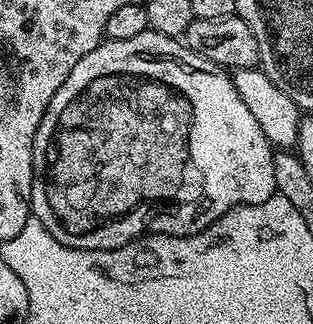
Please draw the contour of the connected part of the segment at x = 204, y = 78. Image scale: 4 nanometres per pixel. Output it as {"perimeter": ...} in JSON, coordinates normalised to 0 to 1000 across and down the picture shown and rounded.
{"perimeter":[[[476,93],[447,102],[447,114],[409,114],[409,127],[339,120],[316,145],[294,151],[294,164],[281,164],[281,176],[243,188],[243,213],[230,213],[230,225],[217,225],[204,262],[192,262],[192,275],[166,299],[166,312],[115,398],[115,423],[109,426],[109,556],[102,559],[102,596],[96,599],[96,645],[105,673],[134,685],[134,710],[160,728],[163,741],[192,744],[204,756],[243,769],[371,769],[383,756],[409,756],[425,738],[444,738],[450,725],[473,722],[623,725],[652,707],[665,707],[665,694],[677,694],[677,682],[690,682],[716,657],[738,651],[744,639],[770,639],[776,627],[831,633],[831,620],[856,620],[856,608],[882,599],[888,574],[882,571],[882,534],[875,531],[875,469],[879,457],[866,454],[856,423],[843,423],[843,398],[831,398],[818,361],[805,361],[792,324],[780,324],[780,312],[767,306],[767,287],[754,281],[738,222],[725,210],[665,188],[665,176],[639,176],[639,164],[626,164],[610,145],[597,145],[578,117],[553,108],[527,108]]]}

